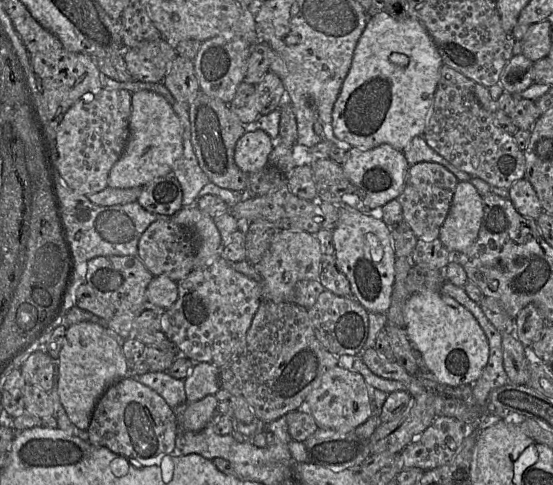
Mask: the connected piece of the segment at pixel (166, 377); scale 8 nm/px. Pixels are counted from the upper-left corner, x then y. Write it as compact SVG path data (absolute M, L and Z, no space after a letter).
M167 371L147 372L133 378L156 391L172 409L186 403L184 380L173 378Z

